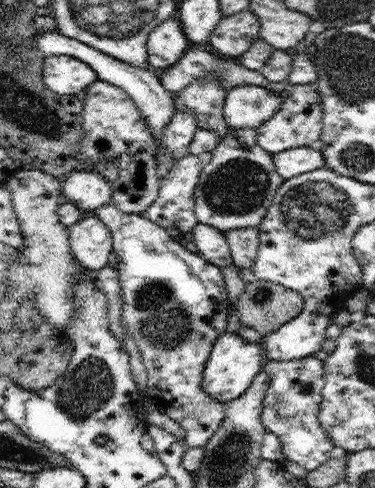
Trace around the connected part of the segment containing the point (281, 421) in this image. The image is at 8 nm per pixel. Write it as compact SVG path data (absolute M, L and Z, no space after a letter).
M314 356L304 357L302 359L292 359L291 361L276 361L274 359L266 360L263 365L263 372L269 377L269 387L263 400L262 423L268 432L274 433L282 443L282 453L286 459L297 463L308 472L321 467L326 461L335 456L337 450L334 442L326 431L323 431L318 420L318 411L323 401L322 391L325 387L325 370L323 362Z

